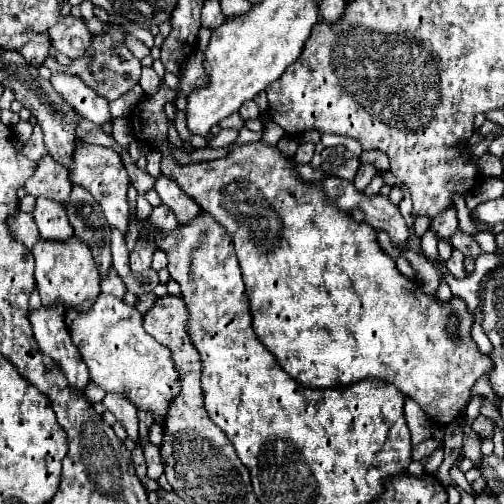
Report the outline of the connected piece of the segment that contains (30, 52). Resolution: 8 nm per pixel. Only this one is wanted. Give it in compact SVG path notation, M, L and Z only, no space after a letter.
M37 33L23 49L19 49L19 53L25 57L25 61L29 61L31 65L41 65L43 59L49 55L51 49L51 41L47 33Z

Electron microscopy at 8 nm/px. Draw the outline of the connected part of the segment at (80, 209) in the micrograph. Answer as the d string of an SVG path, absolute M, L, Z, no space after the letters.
M73 185L71 201L67 203L67 215L75 237L83 243L89 243L91 255L99 269L99 275L111 271L111 229L99 209L99 203L83 187Z

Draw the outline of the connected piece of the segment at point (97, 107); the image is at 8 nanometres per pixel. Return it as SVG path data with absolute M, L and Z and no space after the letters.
M53 73L51 85L83 119L99 127L103 123L113 123L109 103L103 97L99 97L91 87L87 87L83 81L79 81L79 77L69 73Z

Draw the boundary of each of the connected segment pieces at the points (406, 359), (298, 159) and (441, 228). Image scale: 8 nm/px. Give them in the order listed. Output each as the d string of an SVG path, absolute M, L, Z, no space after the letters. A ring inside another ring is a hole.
M161 85L157 95L141 99L129 115L135 137L139 141L155 141L161 147L163 175L173 179L231 235L251 303L255 333L277 357L279 365L297 383L313 389L335 389L361 379L381 379L395 385L405 397L415 399L443 427L463 419L475 381L493 369L491 357L483 355L471 339L473 315L467 303L461 297L439 301L427 295L415 279L405 277L395 267L395 261L379 247L377 231L371 225L365 221L355 223L349 213L331 205L317 185L303 183L289 167L291 159L283 157L273 145L257 141L235 145L223 159L191 165L173 163L167 153L167 115L163 105L173 101L175 95L175 91ZM449 313L457 313L461 319L459 341L451 341L445 333Z
M301 143L297 147L297 153L295 153L295 163L309 163L311 157L313 157L313 151L315 151L315 145L313 143Z
M451 209L451 213L441 213L439 217L435 217L431 221L431 231L437 233L439 241L449 241L457 229L459 229L459 225L457 225L457 217L455 217L455 209Z

